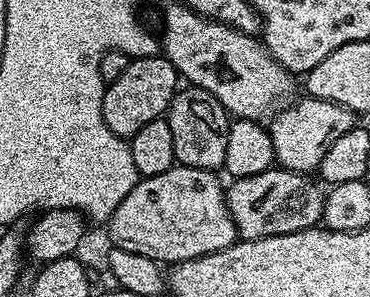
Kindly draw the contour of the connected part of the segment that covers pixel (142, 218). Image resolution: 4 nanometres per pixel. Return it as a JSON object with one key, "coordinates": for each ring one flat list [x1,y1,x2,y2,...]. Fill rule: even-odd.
{"coordinates":[[173,165,168,172,160,172,156,176,139,177,138,183,120,200,120,208,112,212,108,229,112,246,126,252,134,252,139,256,150,257,159,264,177,264,196,260,200,256,208,256,212,252,220,252,233,242,239,241,238,229,228,212,226,192,223,183,218,183,219,175,213,170,188,168]]}

